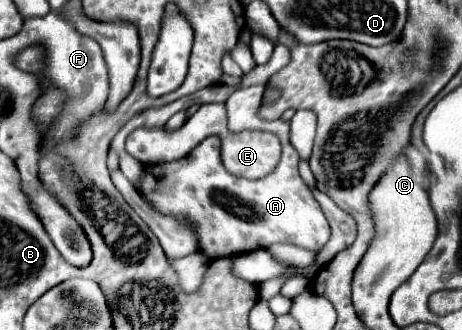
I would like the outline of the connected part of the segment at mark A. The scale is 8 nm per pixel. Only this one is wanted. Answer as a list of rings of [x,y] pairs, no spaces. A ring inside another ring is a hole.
[[[246,87],[230,95],[226,101],[228,129],[230,131],[270,131],[282,143],[282,159],[276,169],[264,179],[238,179],[230,175],[220,159],[220,139],[204,139],[188,157],[146,167],[140,193],[158,211],[166,215],[184,215],[196,223],[200,249],[210,259],[230,257],[238,251],[266,249],[272,243],[292,243],[308,251],[320,251],[330,239],[330,227],[316,199],[310,195],[308,185],[298,173],[300,155],[290,143],[290,123],[284,119],[264,121],[258,117],[258,101],[262,101],[264,87]]]

